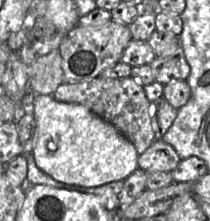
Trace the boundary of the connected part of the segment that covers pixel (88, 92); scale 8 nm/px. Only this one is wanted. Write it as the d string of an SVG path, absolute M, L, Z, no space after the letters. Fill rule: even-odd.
M131 76L121 79L97 77L76 84L62 83L55 91L53 97L59 102L83 105L107 122L111 123L134 145L139 155L144 153L144 151L156 140L153 129L153 107L145 95L144 86Z

